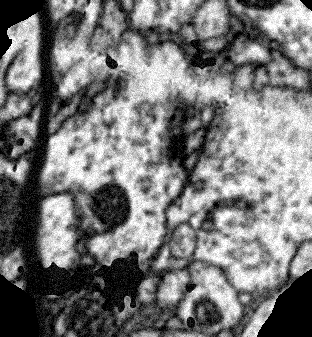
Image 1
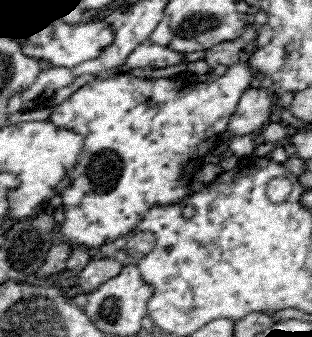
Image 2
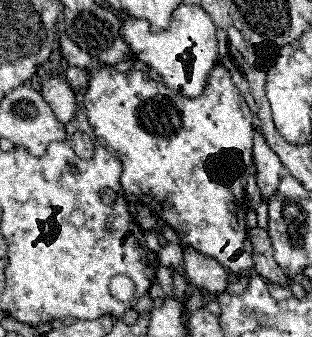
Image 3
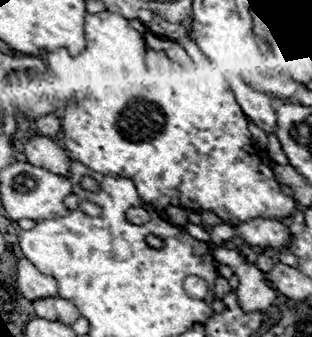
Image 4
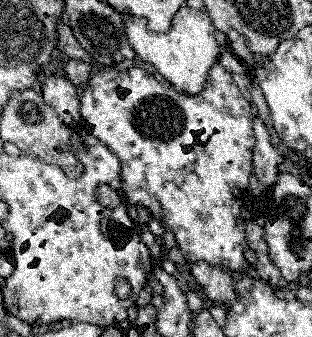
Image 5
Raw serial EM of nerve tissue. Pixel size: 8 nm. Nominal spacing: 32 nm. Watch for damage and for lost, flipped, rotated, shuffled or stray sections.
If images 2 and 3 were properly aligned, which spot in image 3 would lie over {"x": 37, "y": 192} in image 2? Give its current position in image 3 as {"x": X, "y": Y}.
{"x": 145, "y": 48}

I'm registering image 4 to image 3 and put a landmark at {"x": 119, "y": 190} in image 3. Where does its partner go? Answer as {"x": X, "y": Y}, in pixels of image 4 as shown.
{"x": 143, "y": 204}

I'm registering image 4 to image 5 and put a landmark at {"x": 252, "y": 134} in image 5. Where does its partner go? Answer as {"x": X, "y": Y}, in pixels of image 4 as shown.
{"x": 229, "y": 86}

